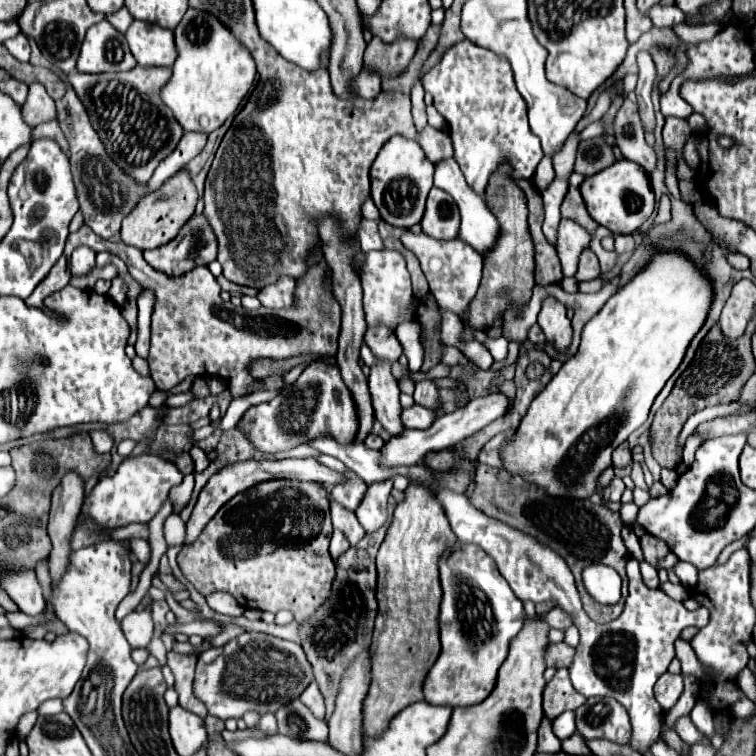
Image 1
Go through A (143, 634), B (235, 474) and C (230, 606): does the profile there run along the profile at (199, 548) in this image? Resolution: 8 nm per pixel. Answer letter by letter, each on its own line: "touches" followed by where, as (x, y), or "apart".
A: apart
B: touches (252, 487)
C: touches (228, 594)

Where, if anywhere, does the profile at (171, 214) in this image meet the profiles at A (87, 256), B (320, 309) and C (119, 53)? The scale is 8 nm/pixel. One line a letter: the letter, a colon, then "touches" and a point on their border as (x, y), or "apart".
A: apart
B: touches (136, 248)
C: apart

